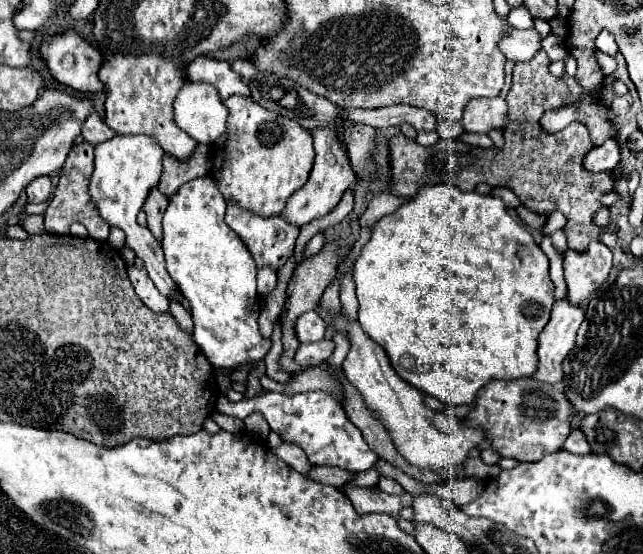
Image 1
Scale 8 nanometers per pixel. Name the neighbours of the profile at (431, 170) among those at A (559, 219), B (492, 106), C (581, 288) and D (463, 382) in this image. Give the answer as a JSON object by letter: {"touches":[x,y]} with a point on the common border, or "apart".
{"A":{"touches":[562,213]},"B":{"touches":[507,114]},"C":{"touches":[583,249]},"D":{"touches":[440,183]}}

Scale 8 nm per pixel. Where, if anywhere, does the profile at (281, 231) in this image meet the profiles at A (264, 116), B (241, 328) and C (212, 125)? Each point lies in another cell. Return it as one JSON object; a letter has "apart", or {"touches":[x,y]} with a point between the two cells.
{"A":{"touches":[251,211]},"B":{"touches":[238,236]},"C":"apart"}

